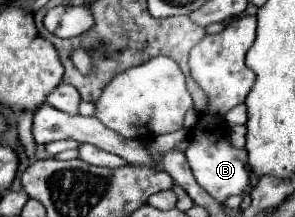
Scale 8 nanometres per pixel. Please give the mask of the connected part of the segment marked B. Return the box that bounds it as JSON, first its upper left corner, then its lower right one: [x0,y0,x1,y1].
[184,16,256,200]

